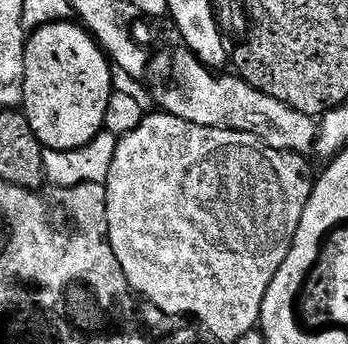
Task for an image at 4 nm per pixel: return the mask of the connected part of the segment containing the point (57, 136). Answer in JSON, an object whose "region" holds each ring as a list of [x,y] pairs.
{"region":[[[72,21],[47,23],[27,36],[22,110],[45,148],[75,151],[91,142],[104,127],[104,114],[113,92],[110,60],[83,26]]]}

